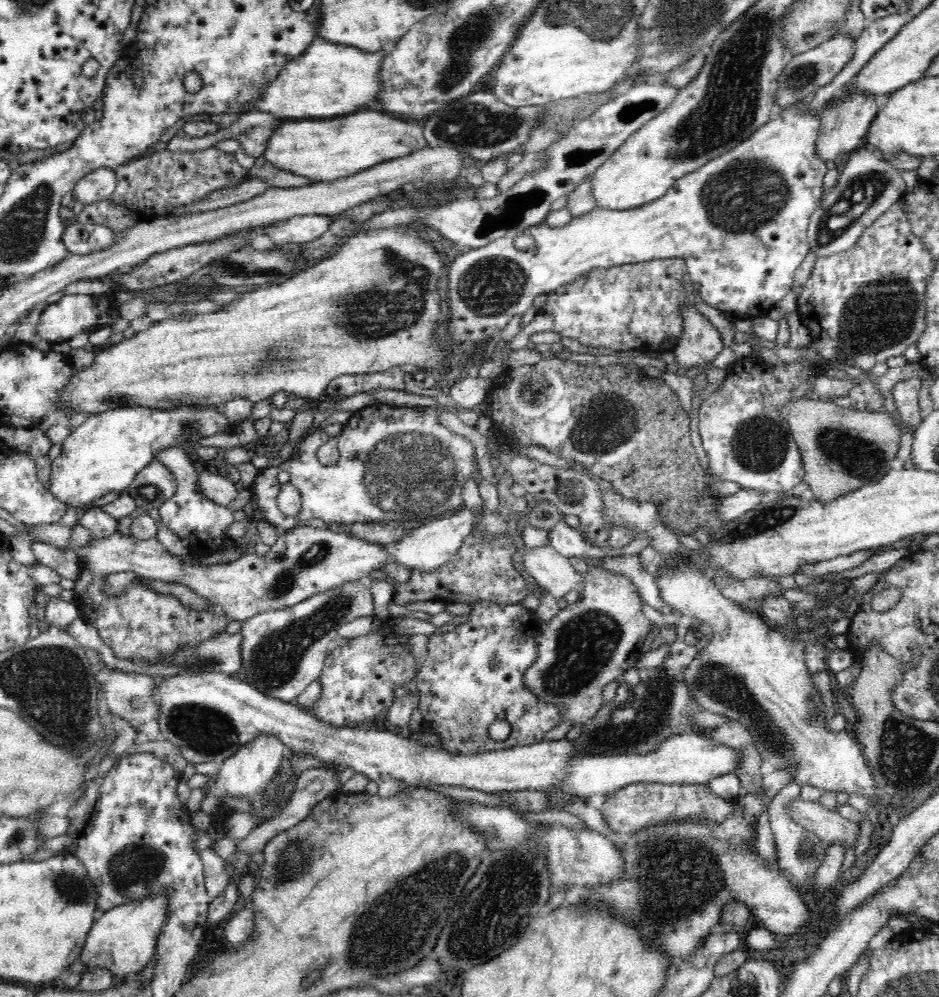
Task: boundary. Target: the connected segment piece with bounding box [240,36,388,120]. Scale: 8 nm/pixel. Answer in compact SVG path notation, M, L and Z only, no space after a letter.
M317 36L298 58L288 62L280 74L264 86L256 102L244 106L240 112L258 109L274 117L295 120L330 119L356 112L370 102L375 103L382 86L380 66L387 53L384 49L368 53Z

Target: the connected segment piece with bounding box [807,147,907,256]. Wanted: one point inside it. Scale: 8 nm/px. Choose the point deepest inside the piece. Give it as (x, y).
(867, 186)

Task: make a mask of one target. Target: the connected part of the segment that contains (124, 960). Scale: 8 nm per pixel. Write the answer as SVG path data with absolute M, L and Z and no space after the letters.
M163 892L156 894L156 898L144 898L142 902L115 906L105 911L94 921L77 957L84 962L87 971L109 968L117 980L144 970L154 958L160 930L166 924L166 911L167 896Z

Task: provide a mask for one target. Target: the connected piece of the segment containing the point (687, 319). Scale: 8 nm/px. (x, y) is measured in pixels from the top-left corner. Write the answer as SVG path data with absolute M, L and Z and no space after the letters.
M684 303L681 307L684 326L674 350L676 362L687 369L714 360L724 348L720 332L694 305Z

